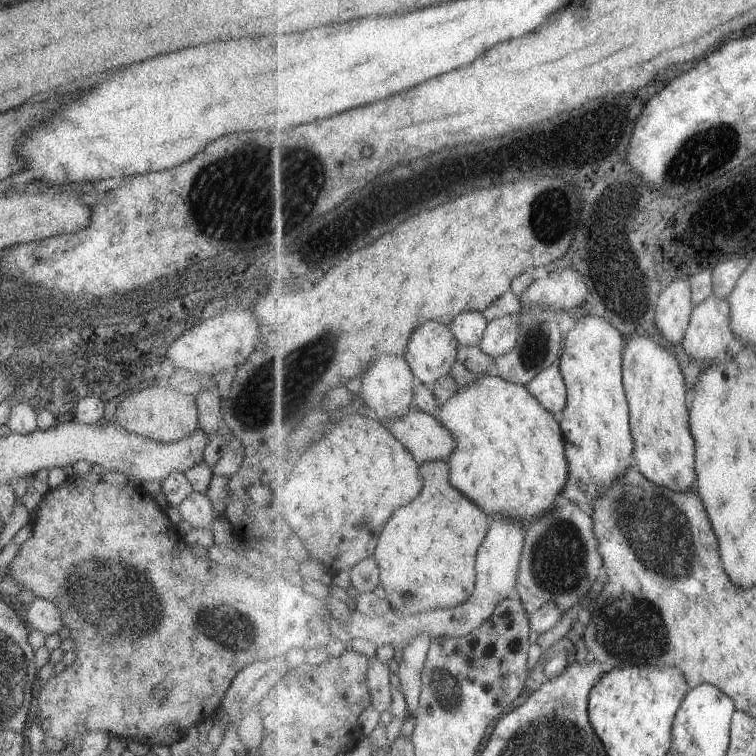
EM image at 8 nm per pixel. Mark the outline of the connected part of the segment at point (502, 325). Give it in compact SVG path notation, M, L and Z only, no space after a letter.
M508 315L488 322L480 348L494 360L508 354L518 344L521 320L518 315Z

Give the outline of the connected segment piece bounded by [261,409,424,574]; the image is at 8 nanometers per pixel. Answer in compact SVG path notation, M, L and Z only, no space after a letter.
M351 409L341 416L343 420L335 426L335 430L313 444L301 456L293 476L283 484L269 483L261 495L274 517L280 517L283 510L289 525L293 526L297 536L294 536L293 549L285 559L303 571L322 566L333 574L351 572L357 564L374 557L385 522L393 516L397 508L413 502L424 486L421 464L417 463L411 452L392 434L383 419L371 420L362 411L355 412Z

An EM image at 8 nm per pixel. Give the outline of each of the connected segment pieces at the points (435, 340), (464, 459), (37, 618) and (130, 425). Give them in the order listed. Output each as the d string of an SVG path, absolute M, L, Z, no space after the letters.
M428 321L413 334L406 350L405 358L412 367L416 381L427 387L431 387L442 377L450 375L458 362L459 348L460 343L456 335L452 332L451 326L436 321Z
M483 375L473 387L459 390L442 404L437 418L457 440L457 449L447 461L452 470L450 482L487 515L518 519L526 530L558 508L558 498L567 487L570 472L565 438L559 417L533 397L527 386L508 382L499 375Z
M34 598L30 604L19 609L28 628L41 632L43 636L55 634L63 627L59 610L49 600Z
M169 386L141 390L141 394L131 394L123 398L117 404L115 419L115 424L121 426L125 432L161 443L179 441L198 428L198 413L194 397L172 390Z

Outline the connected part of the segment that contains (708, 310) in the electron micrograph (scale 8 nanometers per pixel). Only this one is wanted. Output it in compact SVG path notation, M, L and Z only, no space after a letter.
M713 294L695 307L682 347L693 360L712 363L735 339L730 301Z

